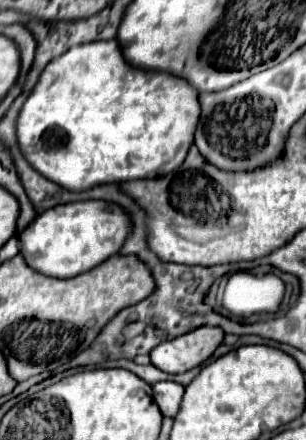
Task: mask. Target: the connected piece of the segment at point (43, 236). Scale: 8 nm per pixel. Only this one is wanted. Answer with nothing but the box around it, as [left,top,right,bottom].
[19,201,129,279]

